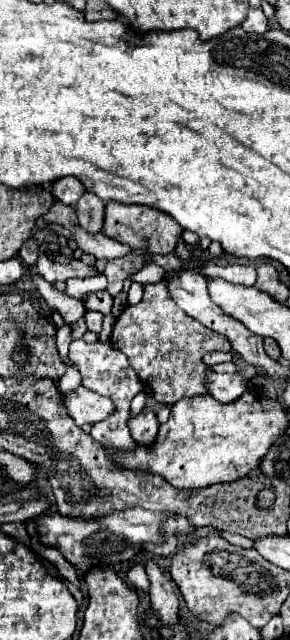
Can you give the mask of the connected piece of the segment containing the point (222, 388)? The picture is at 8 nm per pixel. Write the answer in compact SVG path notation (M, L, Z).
M208 372L206 376L208 376L206 378L208 394L214 396L214 400L218 400L218 402L224 402L224 404L234 402L246 390L246 380L240 374L216 374L216 372Z

